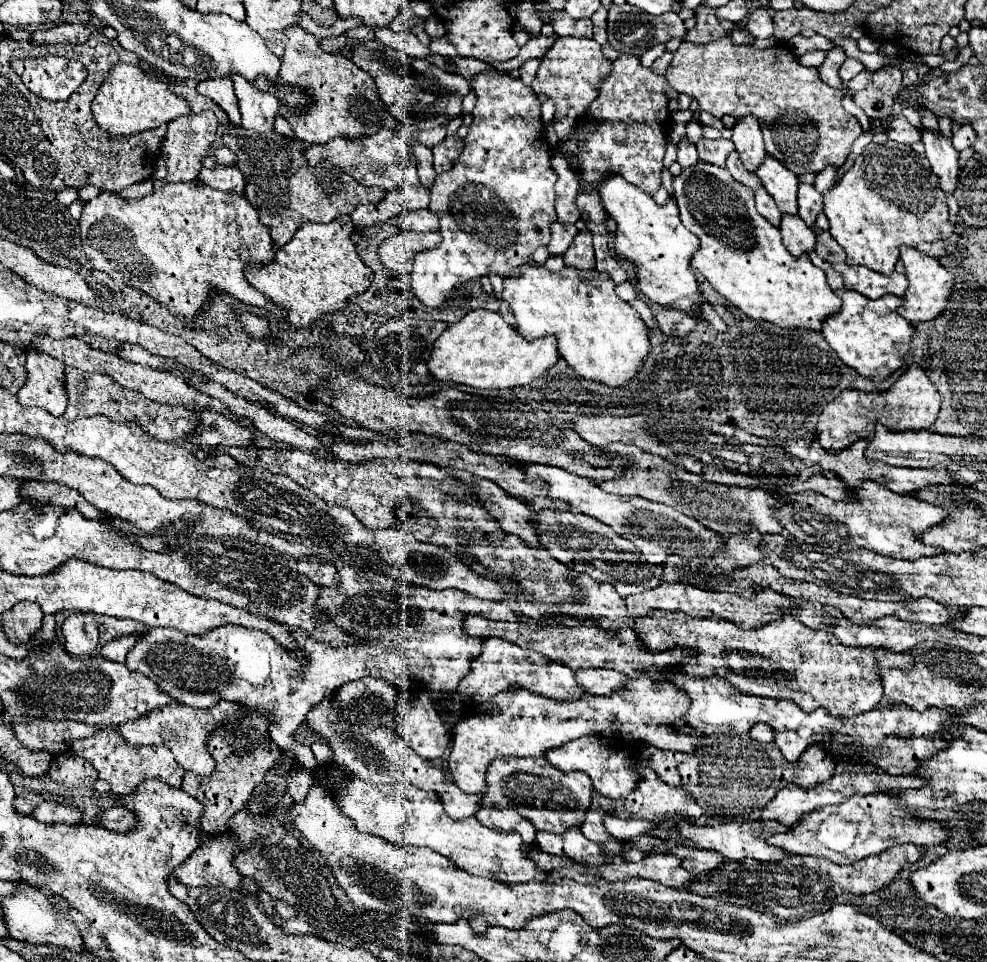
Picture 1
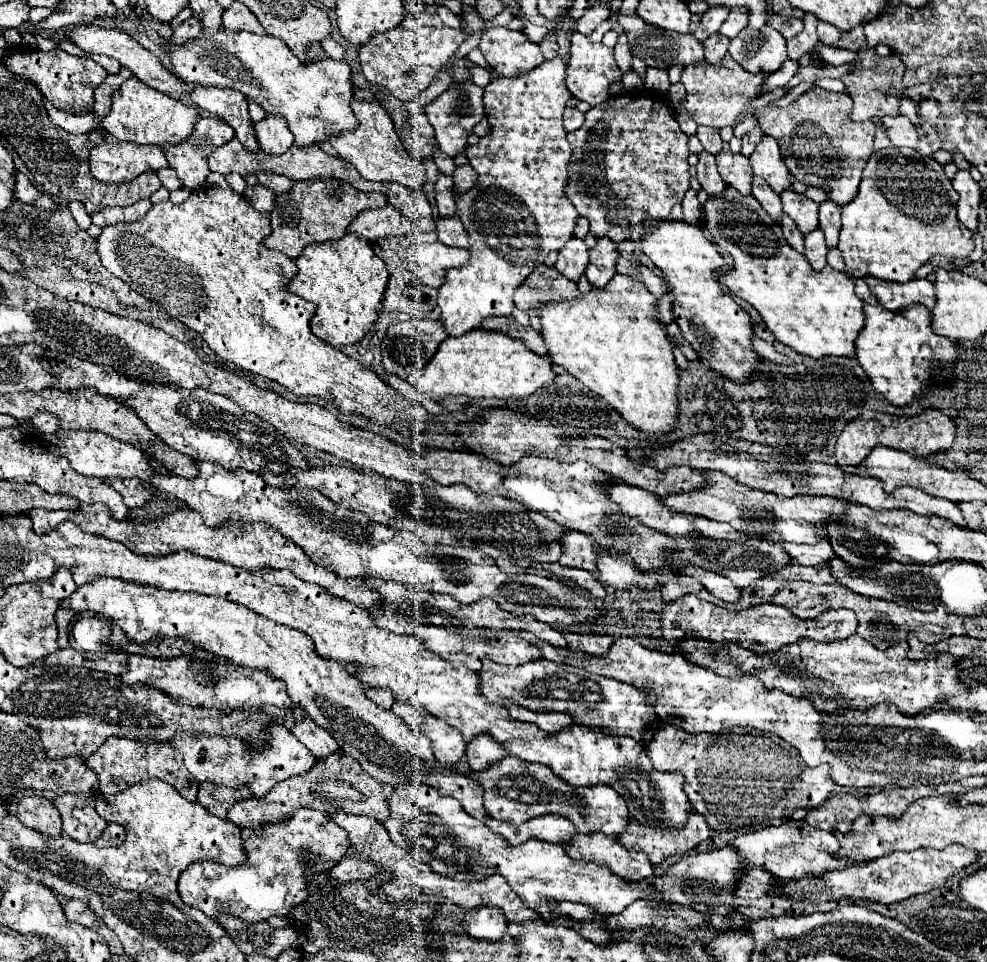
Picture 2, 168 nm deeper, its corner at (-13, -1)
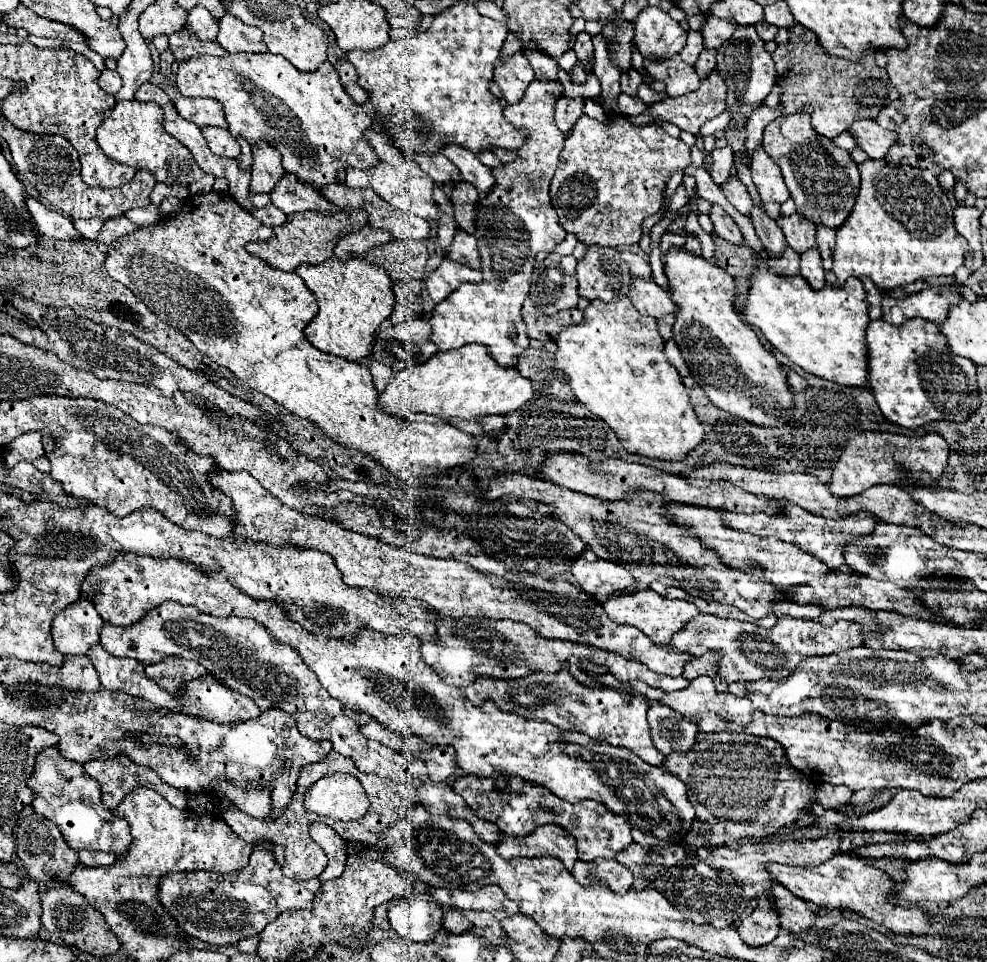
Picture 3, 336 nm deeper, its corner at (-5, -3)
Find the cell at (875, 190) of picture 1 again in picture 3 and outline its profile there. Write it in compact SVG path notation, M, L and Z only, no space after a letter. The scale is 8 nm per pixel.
M865 160L859 164L861 190L853 206L851 216L837 230L837 244L833 250L833 272L837 284L845 284L847 278L867 276L881 290L903 288L915 280L927 280L931 276L953 276L959 266L963 266L969 244L955 230L953 208L947 194L939 186L937 178L929 170L919 170L913 166L891 168L883 160Z

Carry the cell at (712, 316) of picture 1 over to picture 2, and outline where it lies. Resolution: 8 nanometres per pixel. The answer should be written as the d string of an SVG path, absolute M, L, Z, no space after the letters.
M754 336L753 348L759 356L775 362L775 364L793 364L787 356L777 352L772 344Z

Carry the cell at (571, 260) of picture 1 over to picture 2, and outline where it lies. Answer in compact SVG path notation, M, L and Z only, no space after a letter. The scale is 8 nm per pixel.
M597 238L595 246L589 250L589 266L585 268L585 276L593 286L605 286L615 274L615 258L617 248L609 238Z

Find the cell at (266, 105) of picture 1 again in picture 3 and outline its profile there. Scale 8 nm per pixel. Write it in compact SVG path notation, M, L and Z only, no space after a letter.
M261 142L259 148L253 152L253 170L251 170L251 194L269 194L275 184L285 176L281 166L281 154L271 148L271 144Z

